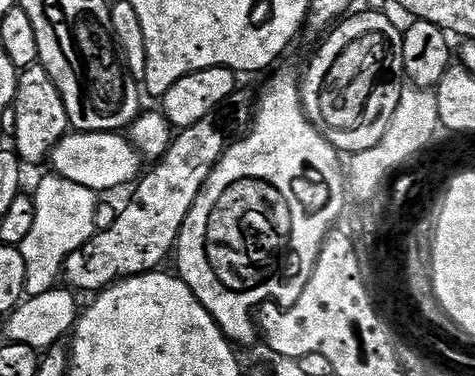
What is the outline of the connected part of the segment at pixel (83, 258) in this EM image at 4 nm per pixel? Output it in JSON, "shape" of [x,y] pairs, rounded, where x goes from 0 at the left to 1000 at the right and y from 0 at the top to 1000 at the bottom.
{"shape":[[[499,239],[448,303],[432,303],[423,324],[406,324],[406,335],[383,343],[362,370],[358,388],[352,391],[352,407],[333,418],[326,449],[318,460],[303,465],[299,476],[282,492],[284,524],[255,553],[238,601],[217,614],[202,614],[200,628],[171,665],[154,665],[133,710],[131,742],[137,747],[143,769],[160,779],[192,777],[206,782],[219,766],[232,766],[234,758],[251,753],[255,745],[269,745],[276,734],[295,734],[307,723],[328,721],[335,702],[352,678],[362,678],[364,662],[377,644],[377,614],[398,569],[406,559],[406,537],[423,516],[440,463],[457,441],[457,431],[467,420],[480,391],[497,372],[520,359],[533,330],[533,255],[512,239]]]}

